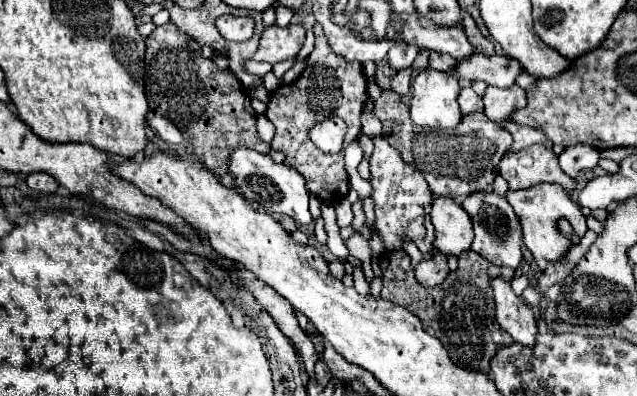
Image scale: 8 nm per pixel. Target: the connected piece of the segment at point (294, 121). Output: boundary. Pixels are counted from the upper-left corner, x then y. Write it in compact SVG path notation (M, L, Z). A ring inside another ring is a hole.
M314 23L314 51L308 55L304 71L300 77L290 83L290 85L280 85L276 91L272 91L266 117L274 123L276 133L270 141L272 147L282 147L284 153L284 165L292 165L304 179L306 187L310 193L314 193L318 199L326 203L340 203L350 189L348 183L348 173L344 169L344 151L328 155L318 151L318 147L310 141L308 131L328 119L330 115L336 115L346 121L348 131L346 131L346 143L352 143L360 135L360 113L364 109L364 103L368 99L366 93L366 77L362 75L362 65L360 63L348 63L346 59L334 55L330 45L326 43L326 37L322 33L322 25ZM304 119L310 119L306 123Z

